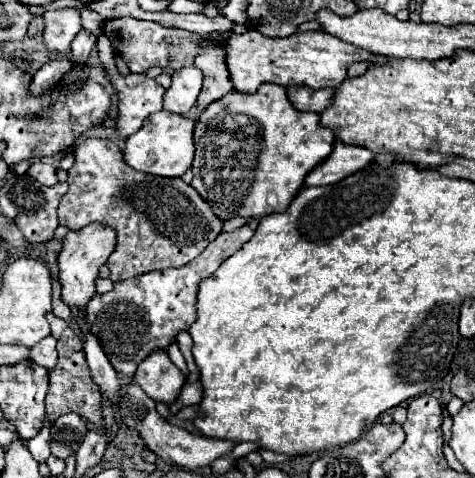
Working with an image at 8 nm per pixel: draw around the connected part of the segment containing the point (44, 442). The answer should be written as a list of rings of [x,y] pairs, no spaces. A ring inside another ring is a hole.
[[[45,420],[45,426],[41,428],[41,432],[35,438],[27,440],[29,452],[33,454],[33,458],[37,462],[45,462],[51,454],[51,428],[53,428],[53,424],[49,420]]]

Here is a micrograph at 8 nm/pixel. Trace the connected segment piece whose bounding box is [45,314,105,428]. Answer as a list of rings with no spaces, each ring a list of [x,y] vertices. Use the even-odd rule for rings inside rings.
[[[51,314],[47,320],[51,324],[51,334],[57,340],[57,352],[59,352],[59,362],[49,372],[49,392],[47,392],[47,398],[45,398],[47,418],[55,422],[59,416],[63,416],[67,412],[77,412],[83,418],[97,424],[99,428],[105,426],[105,424],[101,424],[101,392],[91,378],[91,370],[89,370],[85,354],[83,354],[81,338],[73,332],[73,328],[65,320],[57,318],[55,314]]]

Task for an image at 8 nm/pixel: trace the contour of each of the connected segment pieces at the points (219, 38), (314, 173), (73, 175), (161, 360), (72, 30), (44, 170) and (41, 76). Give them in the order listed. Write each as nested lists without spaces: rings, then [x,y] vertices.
[[[203,34],[201,36],[201,52],[195,56],[195,66],[203,70],[205,80],[203,80],[203,90],[197,100],[197,106],[203,110],[209,106],[213,100],[219,100],[227,92],[233,90],[233,84],[229,80],[229,70],[225,64],[225,40],[229,34]]]
[[[335,140],[331,156],[307,174],[305,186],[327,186],[337,180],[343,180],[345,176],[365,168],[369,160],[373,160],[373,154],[365,152],[365,148],[345,146],[341,140]]]
[[[85,140],[75,146],[73,154],[75,166],[69,170],[69,192],[61,198],[59,220],[69,230],[101,222],[117,232],[117,248],[107,260],[113,282],[151,270],[181,268],[221,234],[223,220],[181,178],[159,178],[133,170],[123,160],[123,152],[109,140]]]
[[[153,352],[153,356],[143,360],[133,380],[137,380],[155,402],[163,404],[173,404],[185,384],[183,374],[169,360],[167,352]]]
[[[63,8],[57,12],[45,12],[45,44],[51,52],[69,52],[73,36],[81,30],[81,16],[75,8]]]
[[[35,160],[27,174],[37,178],[43,186],[55,186],[59,182],[57,180],[57,168],[53,164],[47,164],[47,162],[41,162],[41,160]]]
[[[55,58],[51,62],[47,62],[33,78],[31,82],[31,92],[33,94],[41,94],[45,88],[55,86],[69,70],[73,68],[73,62],[69,58]]]

